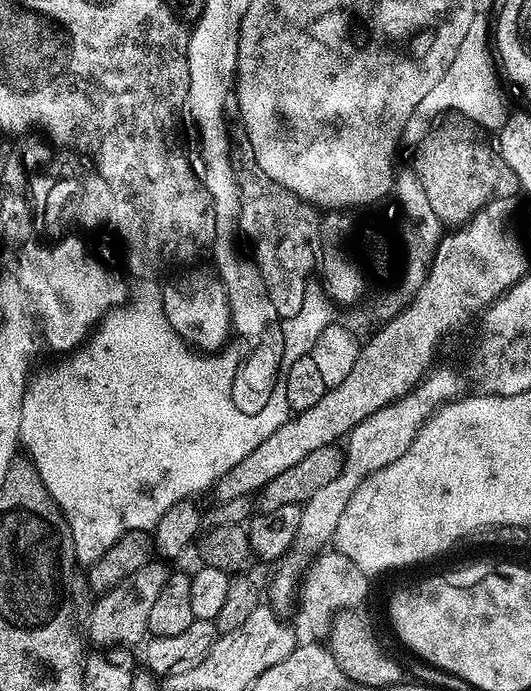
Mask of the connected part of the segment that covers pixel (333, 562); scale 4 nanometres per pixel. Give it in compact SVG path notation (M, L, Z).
M326 550L313 560L303 575L299 587L300 604L292 622L298 646L321 643L331 632L332 621L338 611L354 610L361 607L368 592L369 577L358 570L358 566L341 552Z

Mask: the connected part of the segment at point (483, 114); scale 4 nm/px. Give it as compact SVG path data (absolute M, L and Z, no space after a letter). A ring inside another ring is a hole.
M478 12L470 24L469 33L462 40L458 52L447 68L446 74L432 89L429 103L432 108L434 106L436 117L440 118L445 114L460 112L483 131L498 132L507 120L509 111L507 109L493 110L502 102L498 70L497 67L495 70L494 66L496 67L496 62L490 41L490 20L487 20L484 13Z

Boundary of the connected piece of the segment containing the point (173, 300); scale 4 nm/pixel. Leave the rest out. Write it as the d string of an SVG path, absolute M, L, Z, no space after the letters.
M189 269L180 280L162 290L164 313L181 337L205 353L219 351L232 332L228 292L219 275L208 270Z

